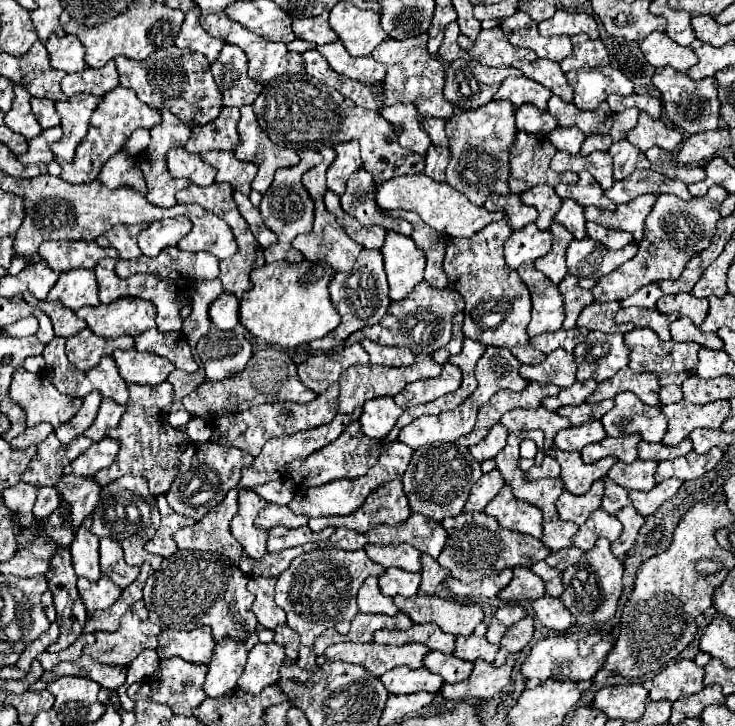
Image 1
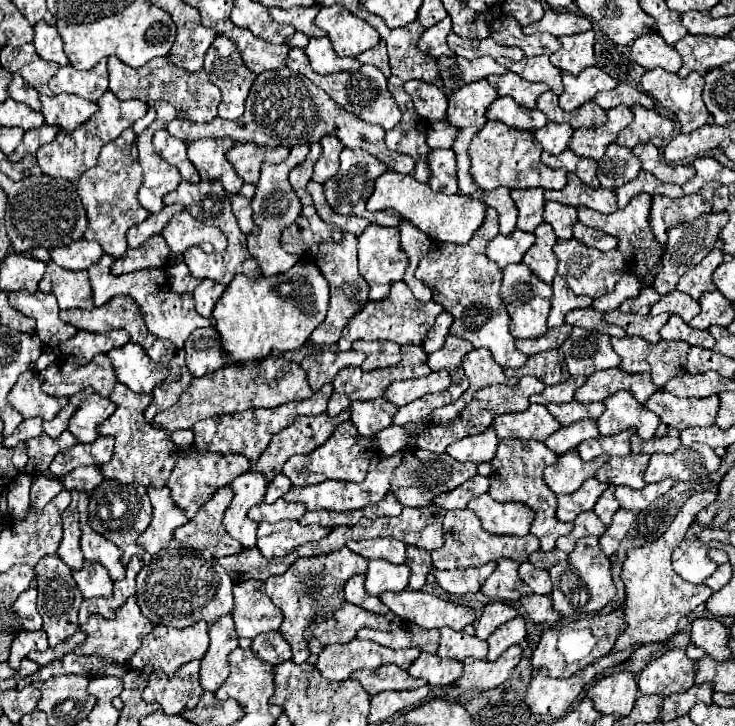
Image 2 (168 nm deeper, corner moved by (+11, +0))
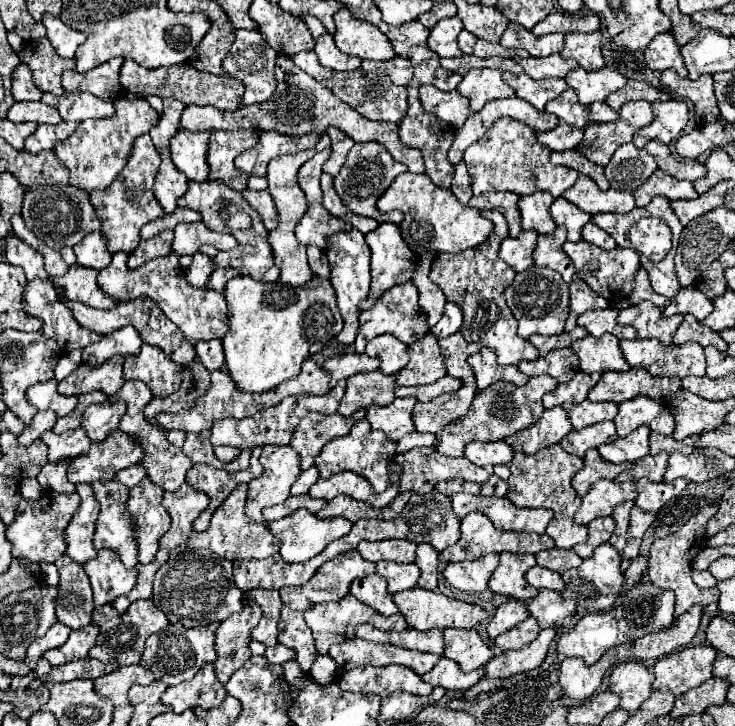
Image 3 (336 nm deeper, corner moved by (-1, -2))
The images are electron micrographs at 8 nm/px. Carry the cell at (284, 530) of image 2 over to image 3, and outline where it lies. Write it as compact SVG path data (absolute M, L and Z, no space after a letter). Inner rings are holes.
M294 511L292 515L280 519L280 521L272 521L268 527L274 527L276 537L280 537L282 547L280 547L280 555L288 561L288 563L304 563L312 557L316 557L328 543L344 537L350 533L352 523L344 517L334 517L334 519L318 519L316 515L312 515L310 511Z

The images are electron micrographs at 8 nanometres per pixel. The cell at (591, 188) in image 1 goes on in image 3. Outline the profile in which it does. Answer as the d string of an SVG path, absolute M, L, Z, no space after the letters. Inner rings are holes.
M580 175L578 183L572 185L572 189L564 191L562 195L576 207L584 209L590 215L596 213L628 213L634 209L634 197L626 191L602 191L590 177Z

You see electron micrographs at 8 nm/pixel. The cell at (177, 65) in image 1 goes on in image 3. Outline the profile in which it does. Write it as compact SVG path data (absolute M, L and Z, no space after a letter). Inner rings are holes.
M126 59L120 71L120 85L124 91L136 93L136 95L156 95L156 97L170 97L178 99L184 105L212 105L222 111L236 111L240 107L240 99L244 95L244 83L238 79L228 77L216 77L212 73L196 71L190 63L182 65L170 65L170 67L158 67L158 69L146 69L138 65L134 59Z

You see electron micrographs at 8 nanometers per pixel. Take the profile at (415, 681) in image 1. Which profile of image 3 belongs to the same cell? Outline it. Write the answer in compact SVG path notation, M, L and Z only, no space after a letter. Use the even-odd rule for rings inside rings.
M388 665L388 667L356 667L340 675L338 687L350 693L374 693L386 697L394 691L406 691L412 695L430 695L432 685L424 683L410 667Z

